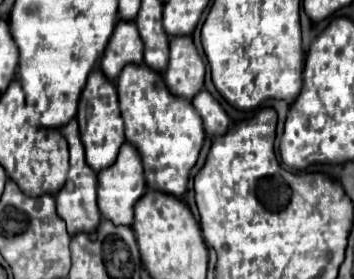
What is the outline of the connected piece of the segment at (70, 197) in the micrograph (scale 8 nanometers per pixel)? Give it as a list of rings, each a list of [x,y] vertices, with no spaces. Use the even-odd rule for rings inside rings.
[[[71,120],[67,126],[61,128],[61,134],[65,136],[65,140],[69,142],[69,152],[71,152],[71,168],[69,168],[69,178],[65,182],[65,186],[59,190],[57,194],[57,214],[65,220],[67,224],[67,232],[71,236],[85,232],[91,238],[95,238],[97,226],[101,222],[101,214],[97,208],[97,174],[87,166],[85,162],[85,152],[83,152],[83,142],[79,138],[79,128],[77,128],[77,120]]]

